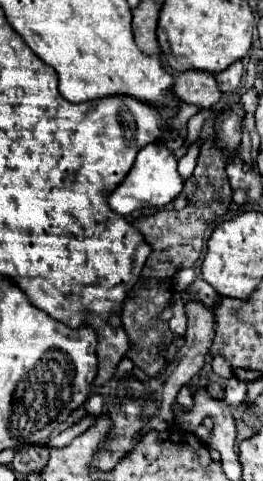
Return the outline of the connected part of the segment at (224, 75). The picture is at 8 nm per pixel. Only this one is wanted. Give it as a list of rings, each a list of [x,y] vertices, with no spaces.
[[[236,61],[232,63],[228,69],[216,73],[216,81],[218,81],[218,87],[222,93],[230,93],[230,91],[236,91],[242,83],[242,61]]]

